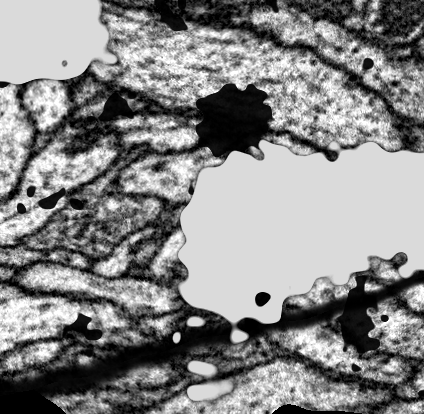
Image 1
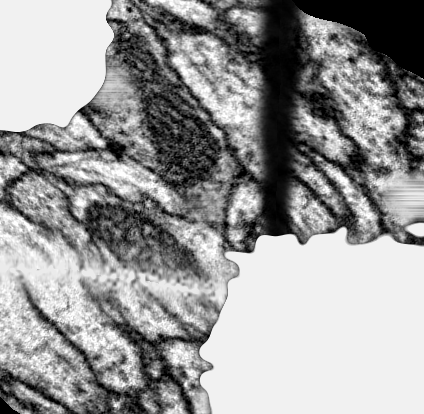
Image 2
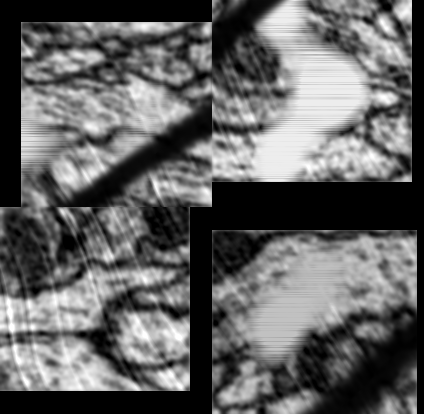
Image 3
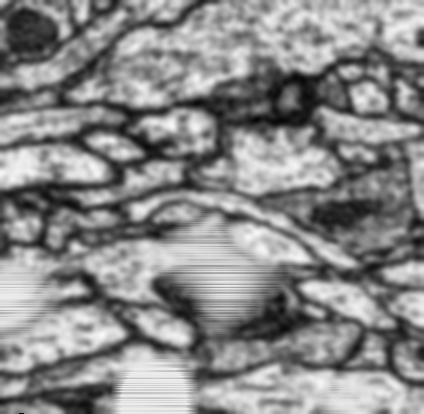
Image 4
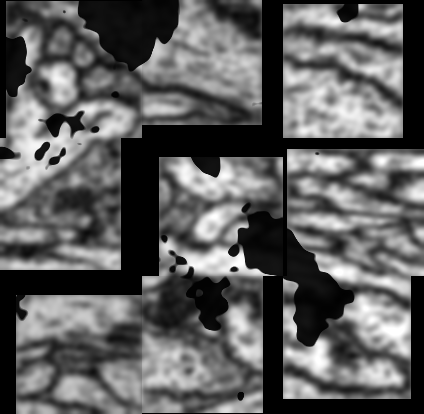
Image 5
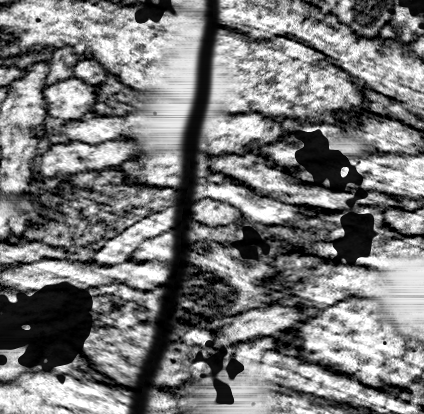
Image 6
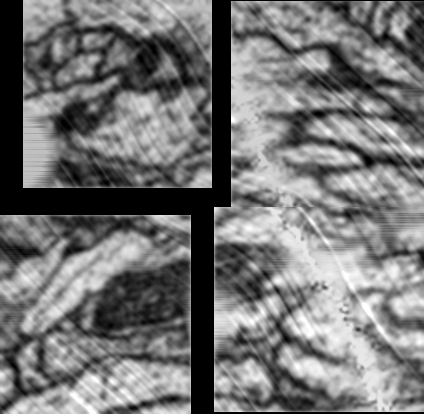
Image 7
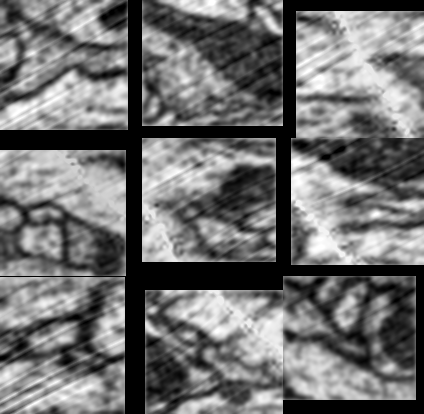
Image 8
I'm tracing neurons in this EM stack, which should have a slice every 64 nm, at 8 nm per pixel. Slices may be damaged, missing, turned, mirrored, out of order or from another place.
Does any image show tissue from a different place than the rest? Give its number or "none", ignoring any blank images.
none

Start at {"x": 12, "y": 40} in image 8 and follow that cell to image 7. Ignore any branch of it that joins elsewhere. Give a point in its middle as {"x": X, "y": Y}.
{"x": 26, "y": 361}

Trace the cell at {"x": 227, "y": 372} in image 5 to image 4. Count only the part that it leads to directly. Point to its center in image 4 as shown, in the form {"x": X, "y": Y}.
{"x": 327, "y": 343}

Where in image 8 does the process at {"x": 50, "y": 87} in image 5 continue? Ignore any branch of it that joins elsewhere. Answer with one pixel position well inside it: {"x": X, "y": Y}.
{"x": 45, "y": 240}

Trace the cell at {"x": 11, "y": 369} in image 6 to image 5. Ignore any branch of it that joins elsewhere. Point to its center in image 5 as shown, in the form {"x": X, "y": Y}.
{"x": 37, "y": 376}

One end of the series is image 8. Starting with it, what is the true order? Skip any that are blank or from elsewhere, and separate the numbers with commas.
8, 3, 2, 7, 4, 6, 1, 5

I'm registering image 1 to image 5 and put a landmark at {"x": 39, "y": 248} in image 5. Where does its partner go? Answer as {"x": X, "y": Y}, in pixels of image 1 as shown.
{"x": 64, "y": 274}

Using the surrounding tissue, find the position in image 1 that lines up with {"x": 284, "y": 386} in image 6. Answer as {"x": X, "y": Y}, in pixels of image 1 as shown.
{"x": 304, "y": 358}

